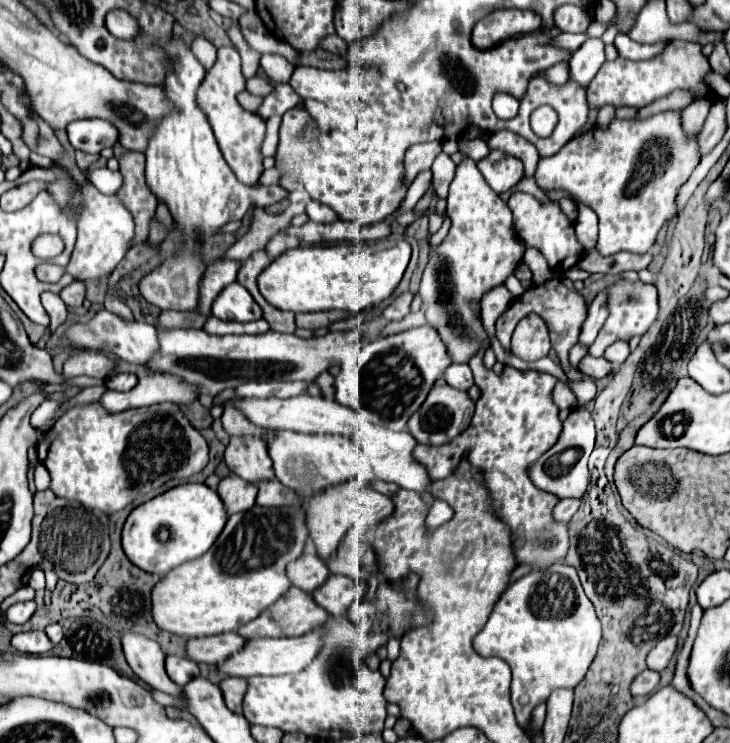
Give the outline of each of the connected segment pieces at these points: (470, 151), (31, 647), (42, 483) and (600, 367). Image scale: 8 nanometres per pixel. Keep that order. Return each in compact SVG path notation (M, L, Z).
M475 139L466 143L459 144L459 151L472 157L474 161L480 161L488 155L488 145L481 139Z
M28 631L28 633L16 633L12 637L12 647L18 653L44 655L52 649L52 643L50 643L50 639L46 637L44 631Z
M38 465L36 471L34 471L34 483L36 483L36 489L42 491L42 489L48 489L48 483L50 483L50 475L46 471L44 465Z
M586 355L580 363L578 363L578 369L584 373L584 375L590 375L592 379L604 379L604 377L608 377L610 373L612 373L612 365L604 359L604 357L600 357L600 359L596 359L596 357L590 357L590 355Z

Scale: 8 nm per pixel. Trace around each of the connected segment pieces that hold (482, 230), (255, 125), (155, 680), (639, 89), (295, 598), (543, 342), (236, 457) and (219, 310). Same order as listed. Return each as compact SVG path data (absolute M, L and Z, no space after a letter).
M466 157L464 163L458 165L456 177L450 185L448 193L448 215L452 219L452 227L448 237L442 241L442 245L436 251L430 251L428 265L422 275L422 285L420 285L420 297L424 299L424 313L428 317L428 323L438 329L442 341L448 347L448 353L452 357L452 363L468 363L470 357L484 345L490 343L482 323L474 317L470 309L470 301L476 299L480 301L486 291L490 291L496 285L502 285L508 275L512 275L518 267L518 263L524 257L524 245L520 239L514 237L514 227L512 227L512 211L508 205L486 185L484 177L478 173L478 167L472 159Z
M220 47L214 67L206 71L204 83L200 83L200 89L196 91L198 105L200 105L202 113L208 117L208 123L214 131L214 137L218 141L218 147L220 147L228 167L234 171L234 175L238 177L240 183L254 185L254 183L258 183L258 179L264 171L264 165L262 165L264 155L260 153L260 145L264 141L266 121L260 115L250 113L240 107L236 97L244 89L246 89L246 79L240 71L238 51L234 47Z
M122 631L122 647L128 665L132 671L152 689L158 689L162 693L168 693L182 701L182 687L178 687L164 669L166 655L162 653L160 645L148 637L142 637L138 633Z
M670 41L668 47L658 57L648 61L628 61L624 57L618 57L616 61L606 61L598 75L592 79L592 83L588 85L588 105L604 107L606 103L612 103L616 107L622 105L644 107L654 99L668 95L674 89L692 89L698 93L698 97L702 95L712 97L710 89L702 81L702 77L708 71L710 71L708 57L702 55L702 47L698 43Z
M290 587L288 593L284 593L284 597L280 597L282 601L288 601L288 603L282 603L278 601L276 605L272 605L272 609L266 609L264 613L260 613L260 617L256 617L256 621L248 621L246 625L242 625L238 629L240 637L244 639L252 639L252 637L296 637L296 635L304 635L304 633L310 633L312 629L324 625L330 615L328 611L324 611L320 605L314 603L314 599L300 591L298 587Z
M540 317L522 319L512 335L510 349L524 361L536 361L546 357L550 351L550 337L546 323Z
M232 437L224 451L228 469L250 483L274 479L272 461L266 451L266 439L268 437Z
M232 283L220 291L212 303L212 313L222 321L256 321L262 317L260 305L240 283Z

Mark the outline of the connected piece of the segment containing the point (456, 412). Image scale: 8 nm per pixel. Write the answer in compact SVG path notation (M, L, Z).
M444 385L444 387L434 387L424 405L420 407L418 413L414 413L408 421L408 431L412 433L412 437L418 441L418 443L426 443L426 445L442 445L442 443L448 443L452 441L456 435L460 435L468 425L470 425L470 419L472 419L472 413L474 413L474 401L468 397L466 391L458 391L458 389L452 389L450 385Z

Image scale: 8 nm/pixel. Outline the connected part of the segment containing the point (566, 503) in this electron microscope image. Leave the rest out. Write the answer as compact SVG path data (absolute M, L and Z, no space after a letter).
M562 499L554 507L552 517L556 517L556 521L560 521L560 523L568 523L572 519L572 515L578 511L578 507L580 507L578 499Z

